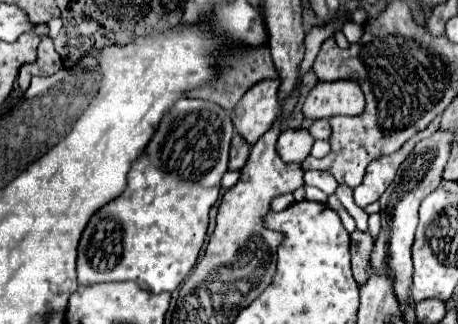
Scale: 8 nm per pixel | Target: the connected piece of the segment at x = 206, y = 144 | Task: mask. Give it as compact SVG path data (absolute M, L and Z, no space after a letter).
M180 99L160 121L152 141L128 173L128 187L122 195L102 207L86 225L78 245L78 283L134 281L150 293L174 291L196 265L206 239L208 213L220 195L220 179L228 167L228 149L234 135L230 113L220 105L202 99Z

